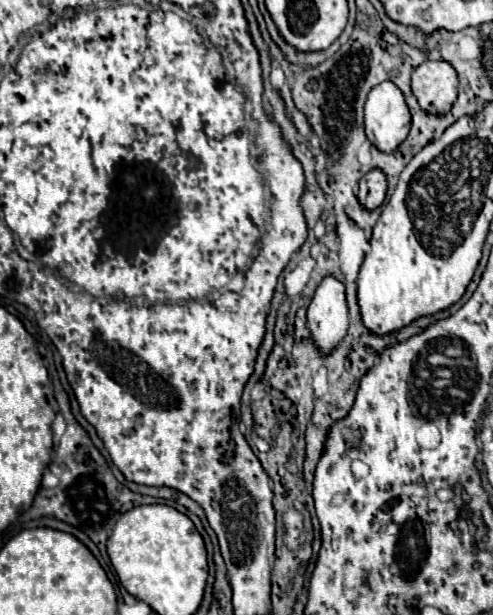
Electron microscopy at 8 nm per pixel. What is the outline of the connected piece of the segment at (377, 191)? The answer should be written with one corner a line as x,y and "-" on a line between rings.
374,168
368,174
364,174
360,180
360,192
358,192
360,204
368,210
380,206
386,196
386,186
388,186
386,174
380,168

